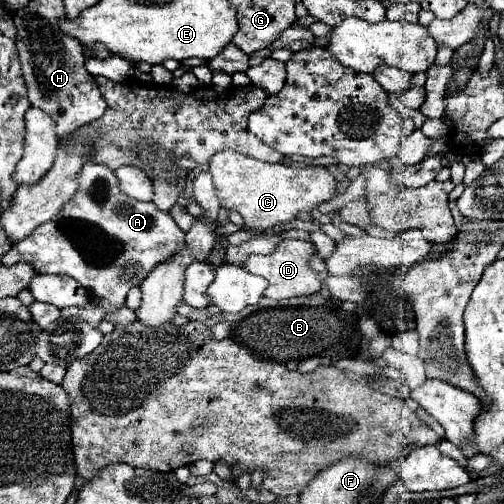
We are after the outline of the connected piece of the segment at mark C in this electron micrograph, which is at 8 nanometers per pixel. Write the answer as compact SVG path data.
M235 151L215 153L209 163L213 183L221 205L229 211L237 211L244 218L245 231L263 233L275 227L275 223L289 223L301 213L309 213L323 201L337 195L337 181L325 167L285 167L283 163L265 163L251 159Z

